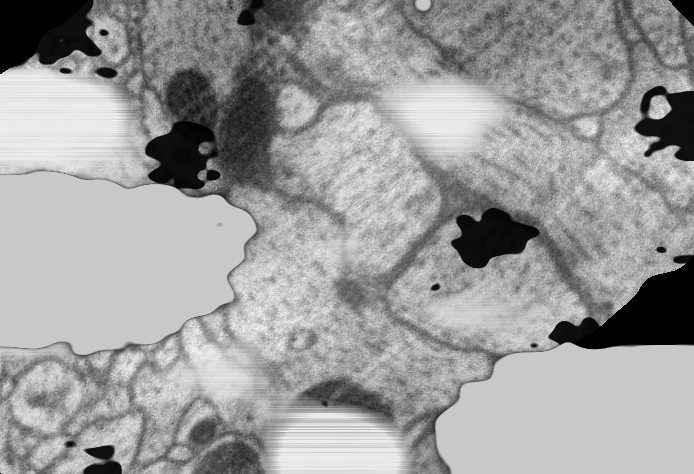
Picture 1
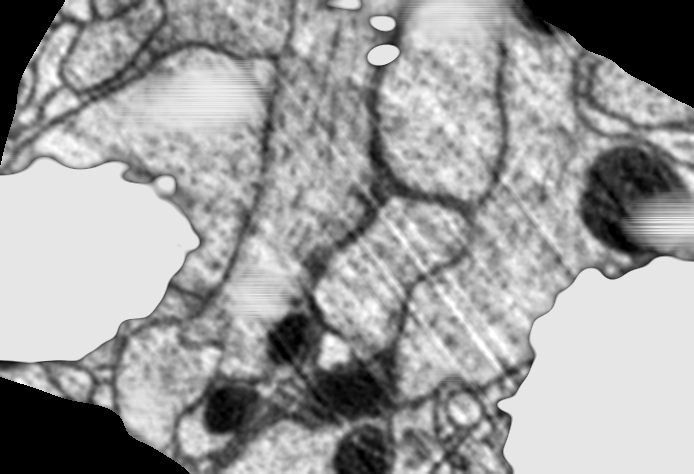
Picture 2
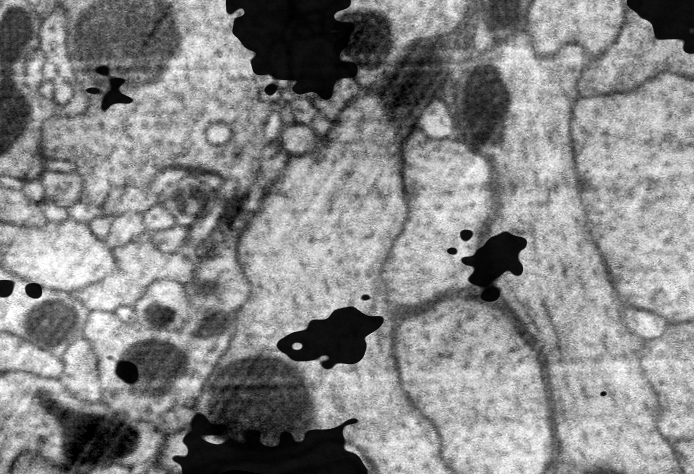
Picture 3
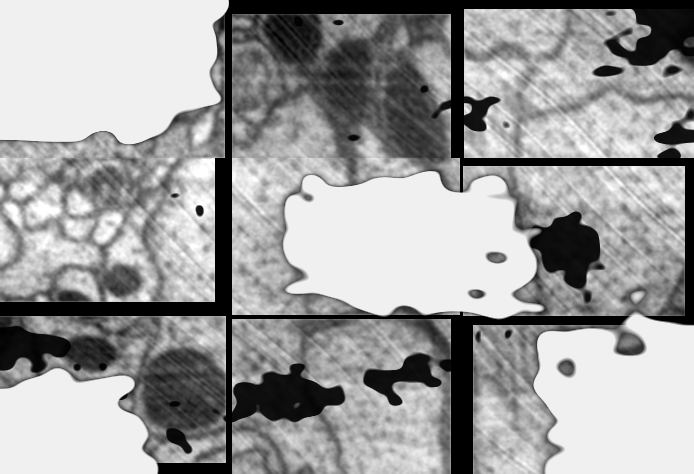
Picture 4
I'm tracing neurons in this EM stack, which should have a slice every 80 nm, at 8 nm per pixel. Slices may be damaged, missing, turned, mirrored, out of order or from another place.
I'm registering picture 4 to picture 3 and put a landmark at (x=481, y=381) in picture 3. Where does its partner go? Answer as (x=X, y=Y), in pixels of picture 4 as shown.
(x=380, y=399)

